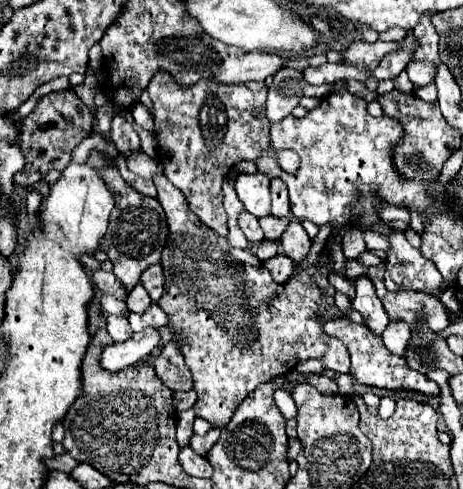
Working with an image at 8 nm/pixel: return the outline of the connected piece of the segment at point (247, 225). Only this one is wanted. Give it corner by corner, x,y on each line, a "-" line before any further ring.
241,212
237,222
239,222
239,228
243,230
243,234
247,236
251,246
257,246
263,242
263,232
261,232
261,226
259,226
255,216
251,216
249,212

